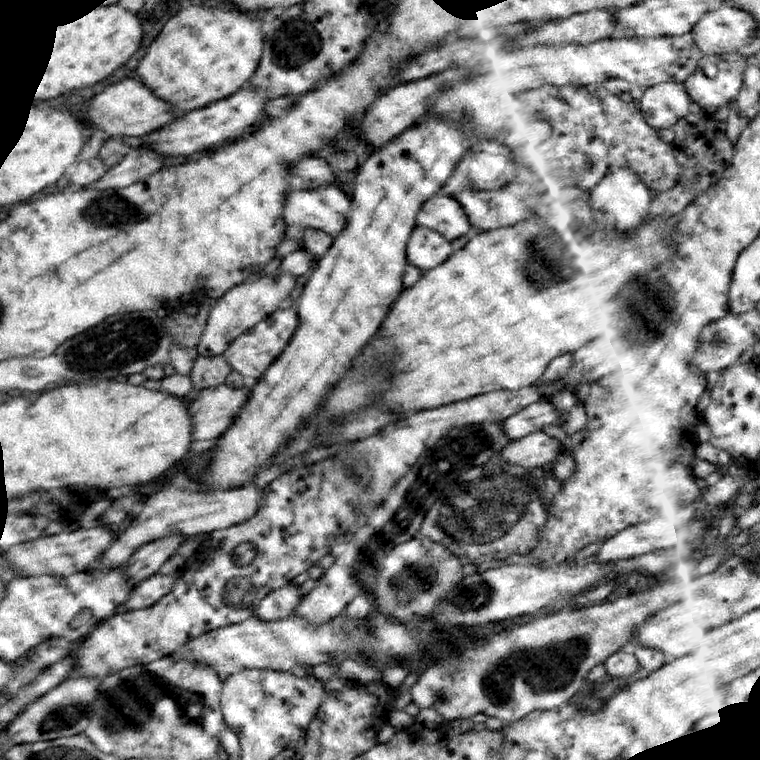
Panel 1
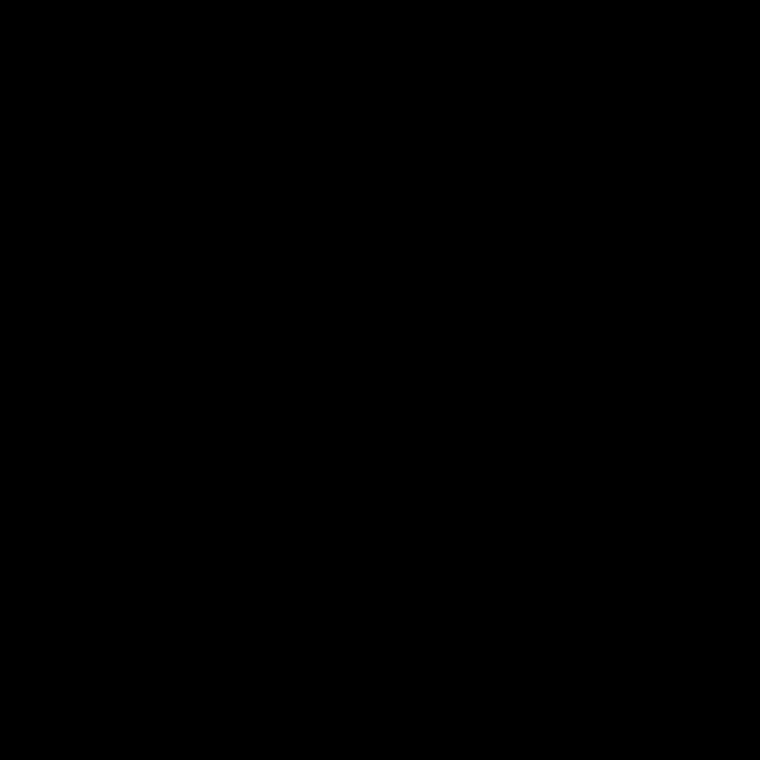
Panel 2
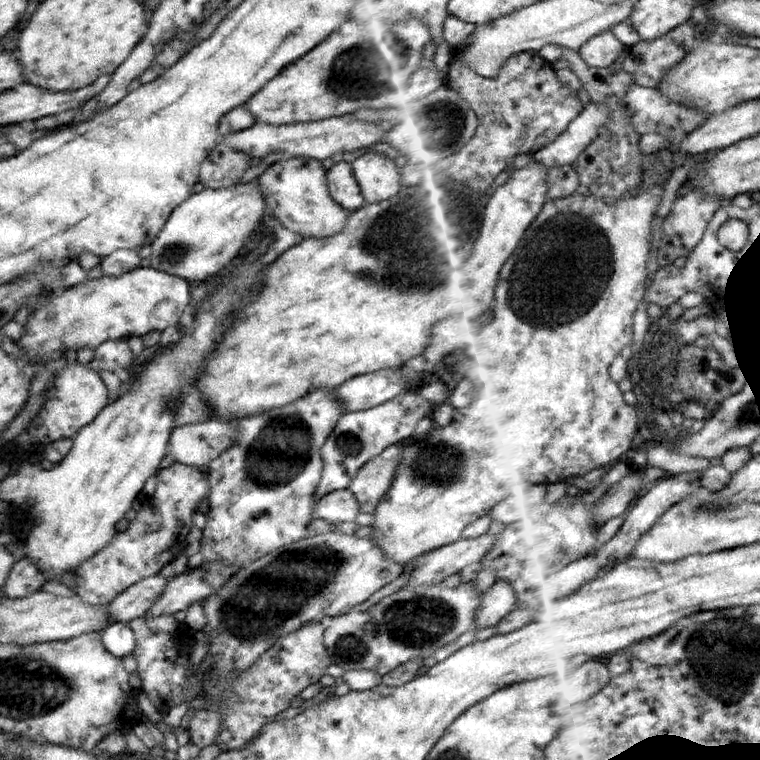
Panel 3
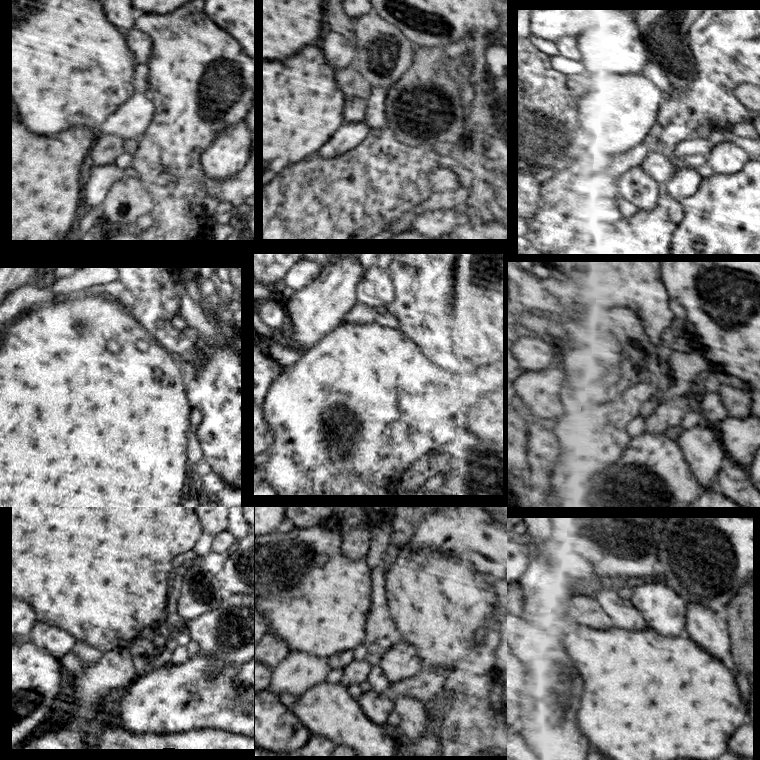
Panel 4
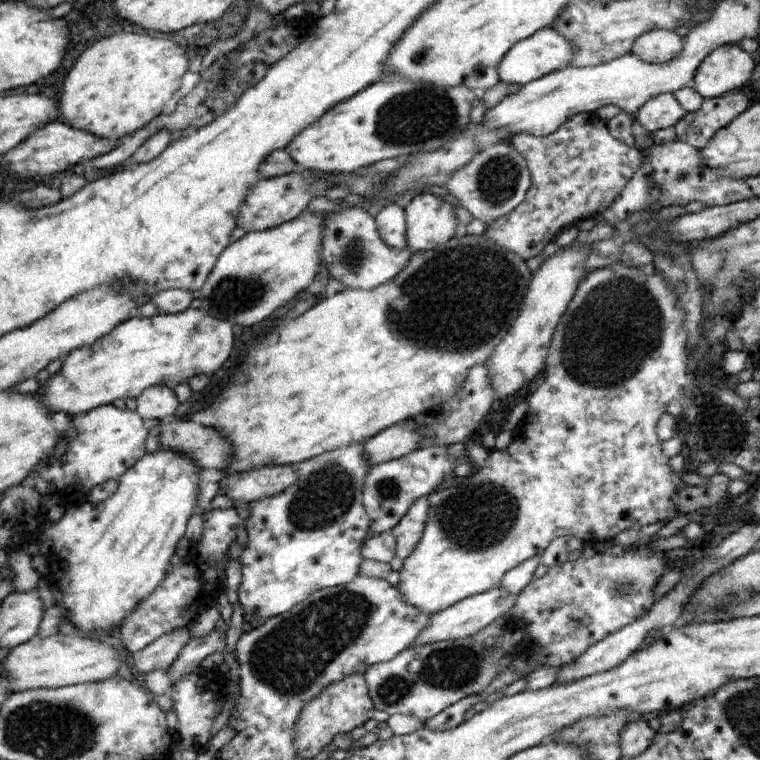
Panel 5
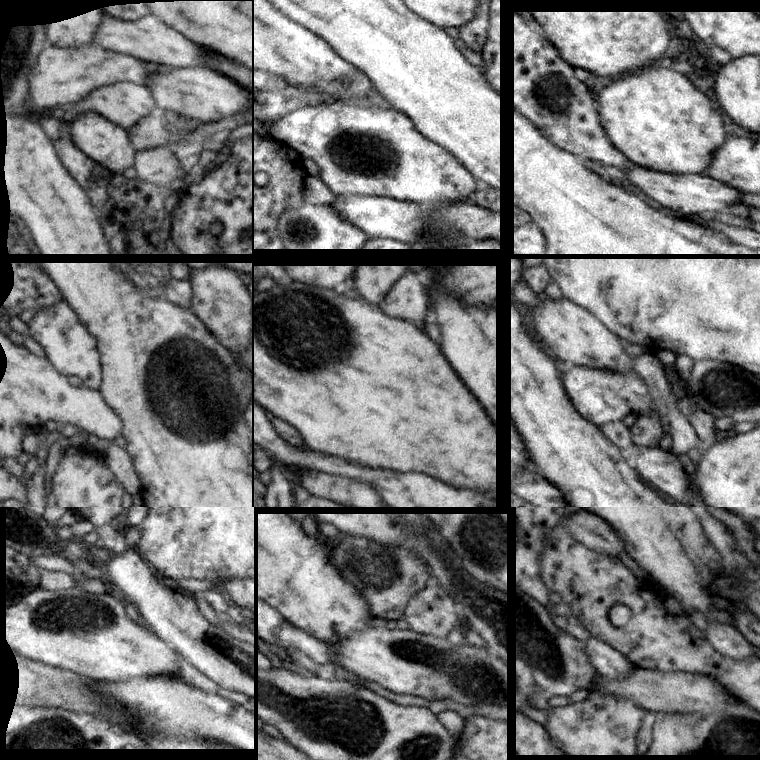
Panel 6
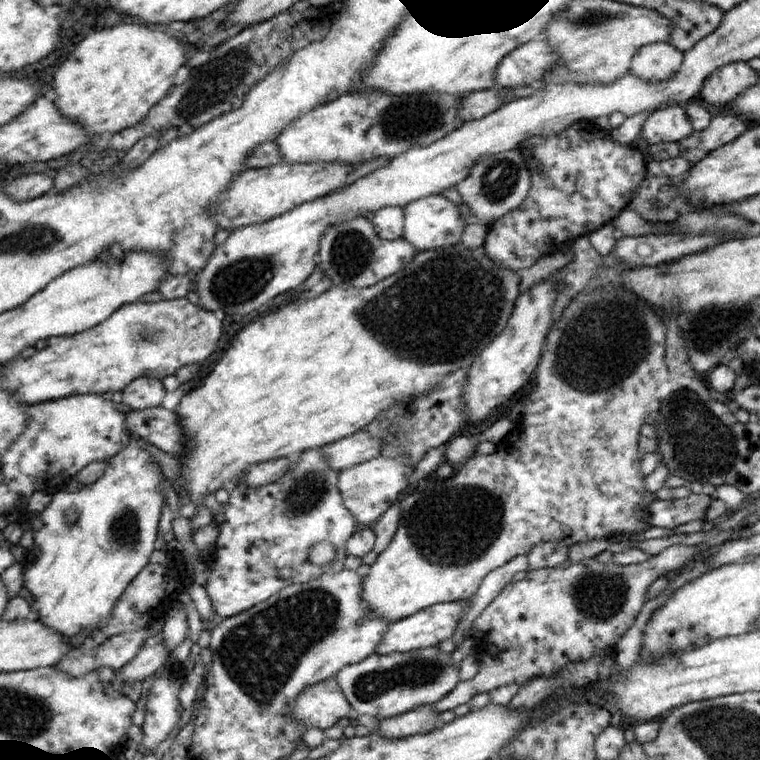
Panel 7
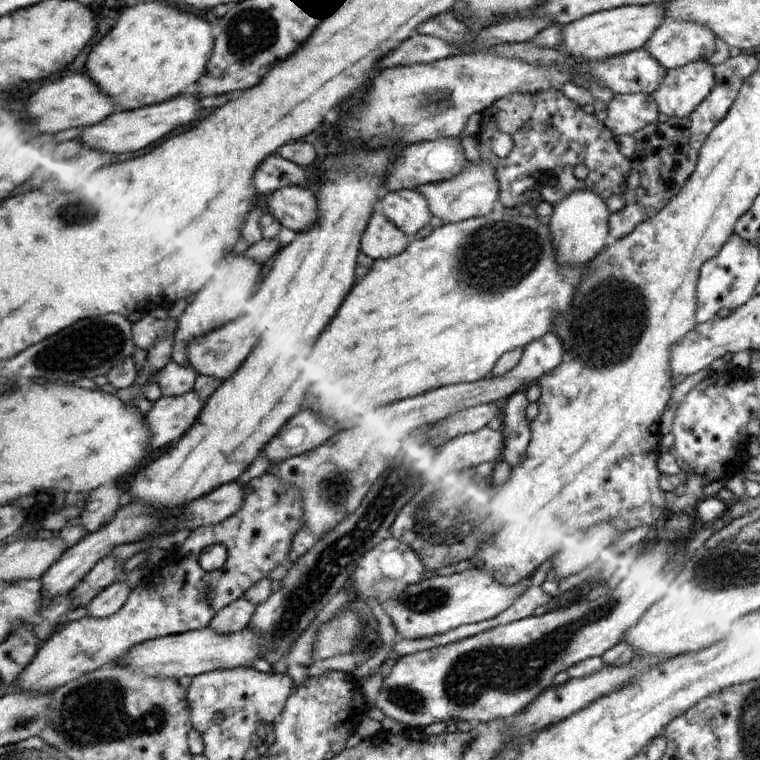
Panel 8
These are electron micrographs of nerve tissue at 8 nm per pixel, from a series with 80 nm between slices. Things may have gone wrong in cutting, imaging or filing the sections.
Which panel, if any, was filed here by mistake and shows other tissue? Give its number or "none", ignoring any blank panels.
4

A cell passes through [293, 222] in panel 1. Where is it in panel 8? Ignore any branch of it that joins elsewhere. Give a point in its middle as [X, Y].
[297, 208]

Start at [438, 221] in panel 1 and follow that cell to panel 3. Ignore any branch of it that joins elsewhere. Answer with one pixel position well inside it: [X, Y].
[379, 180]

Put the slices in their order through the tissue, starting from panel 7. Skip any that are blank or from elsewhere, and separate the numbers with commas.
7, 5, 3, 6, 8, 1

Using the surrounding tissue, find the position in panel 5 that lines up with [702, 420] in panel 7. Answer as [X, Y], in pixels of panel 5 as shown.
[715, 404]

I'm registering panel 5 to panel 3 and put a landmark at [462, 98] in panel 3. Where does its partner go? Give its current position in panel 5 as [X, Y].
[516, 158]

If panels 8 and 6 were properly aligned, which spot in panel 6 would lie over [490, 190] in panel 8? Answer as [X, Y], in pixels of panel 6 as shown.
[300, 240]

